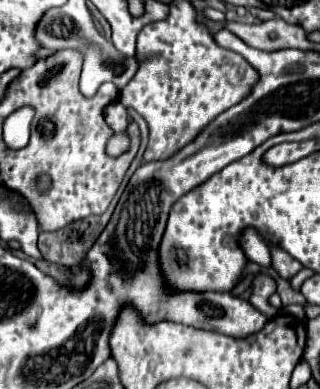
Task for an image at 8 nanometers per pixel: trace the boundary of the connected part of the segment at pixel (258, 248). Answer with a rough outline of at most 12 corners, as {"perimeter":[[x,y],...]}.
{"perimeter":[[255,230],[241,234],[241,248],[251,262],[271,266],[269,246]]}

